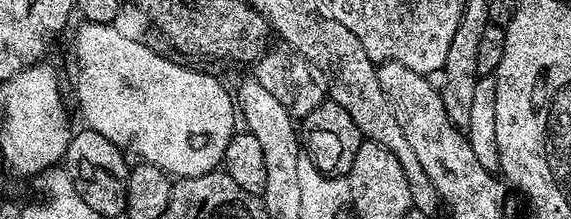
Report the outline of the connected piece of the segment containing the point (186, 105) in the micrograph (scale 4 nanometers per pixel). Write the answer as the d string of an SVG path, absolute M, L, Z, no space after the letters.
M79 23L78 33L74 36L74 52L78 55L78 108L82 111L85 121L83 123L98 134L104 135L110 142L127 153L134 153L145 163L156 165L165 170L169 175L182 179L184 177L199 177L200 174L215 171L221 164L224 154L227 152L228 142L234 136L238 123L238 111L233 95L225 86L210 74L186 68L168 58L163 53L155 52L145 41L126 36L117 25L104 23Z

